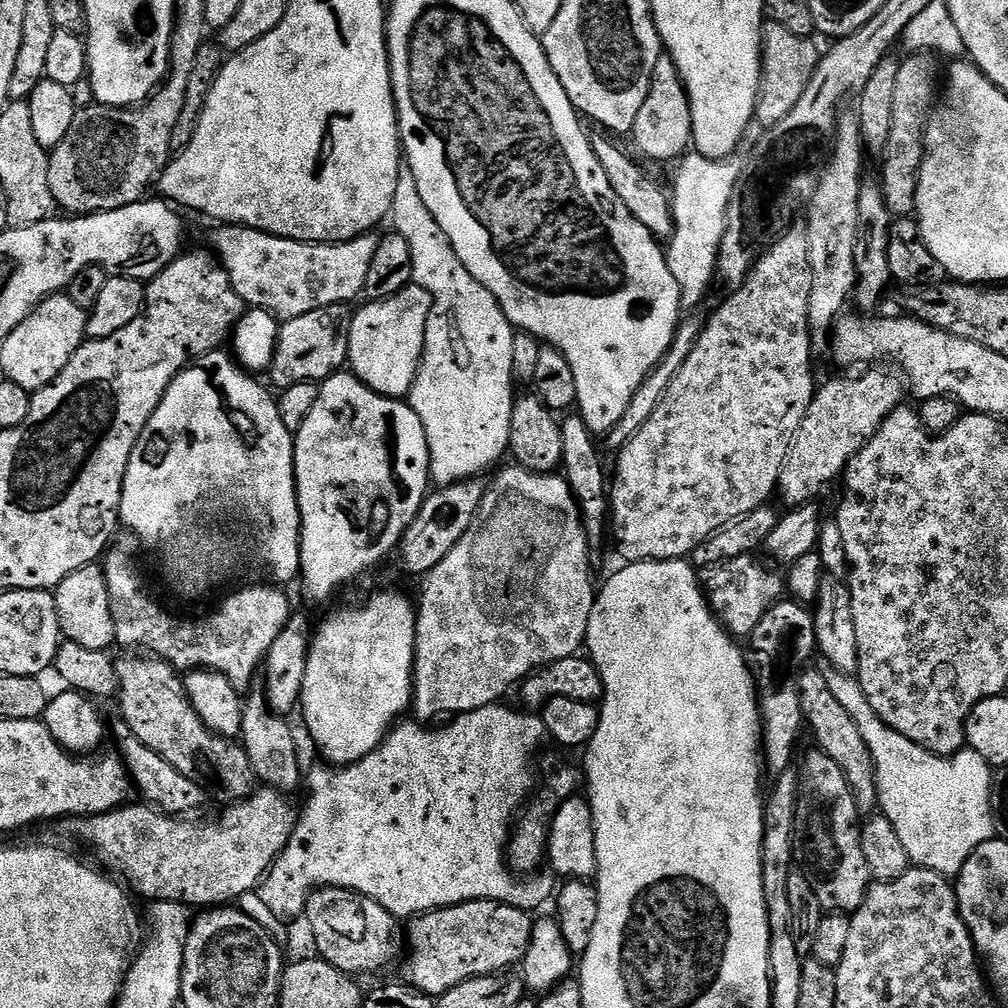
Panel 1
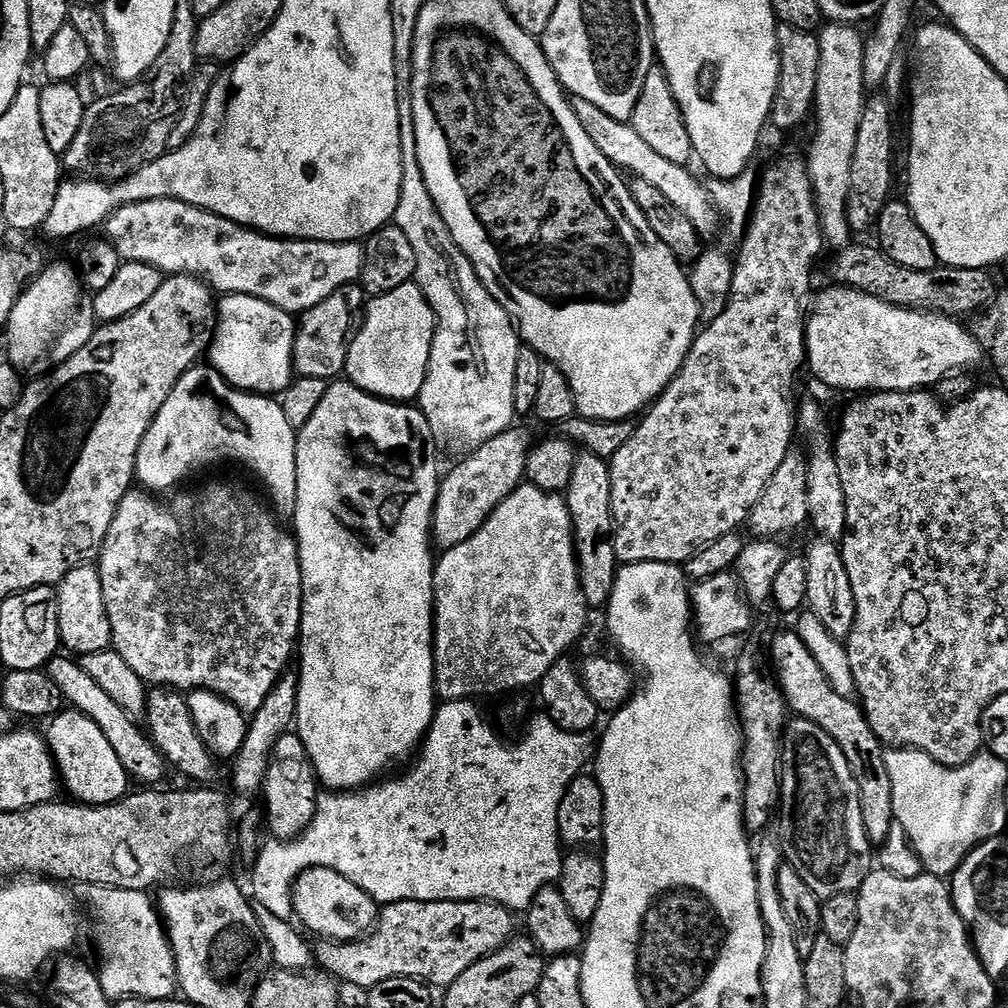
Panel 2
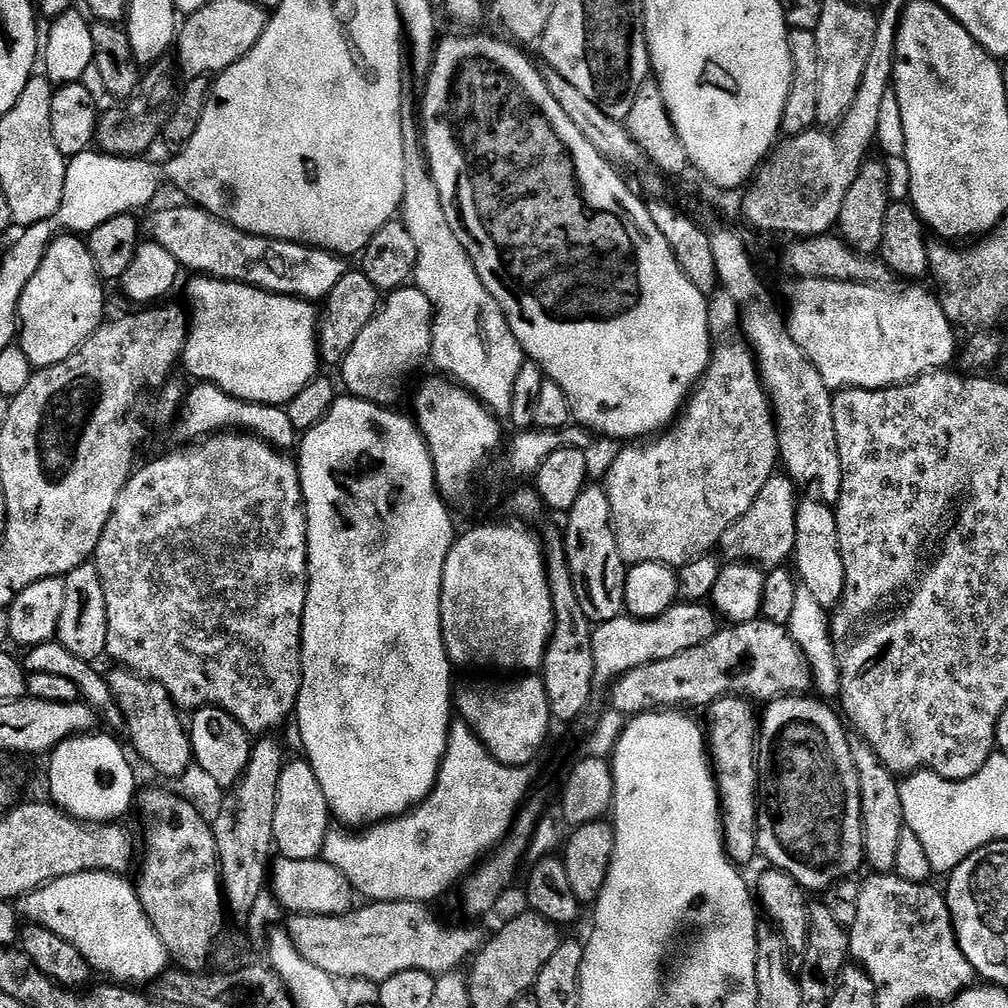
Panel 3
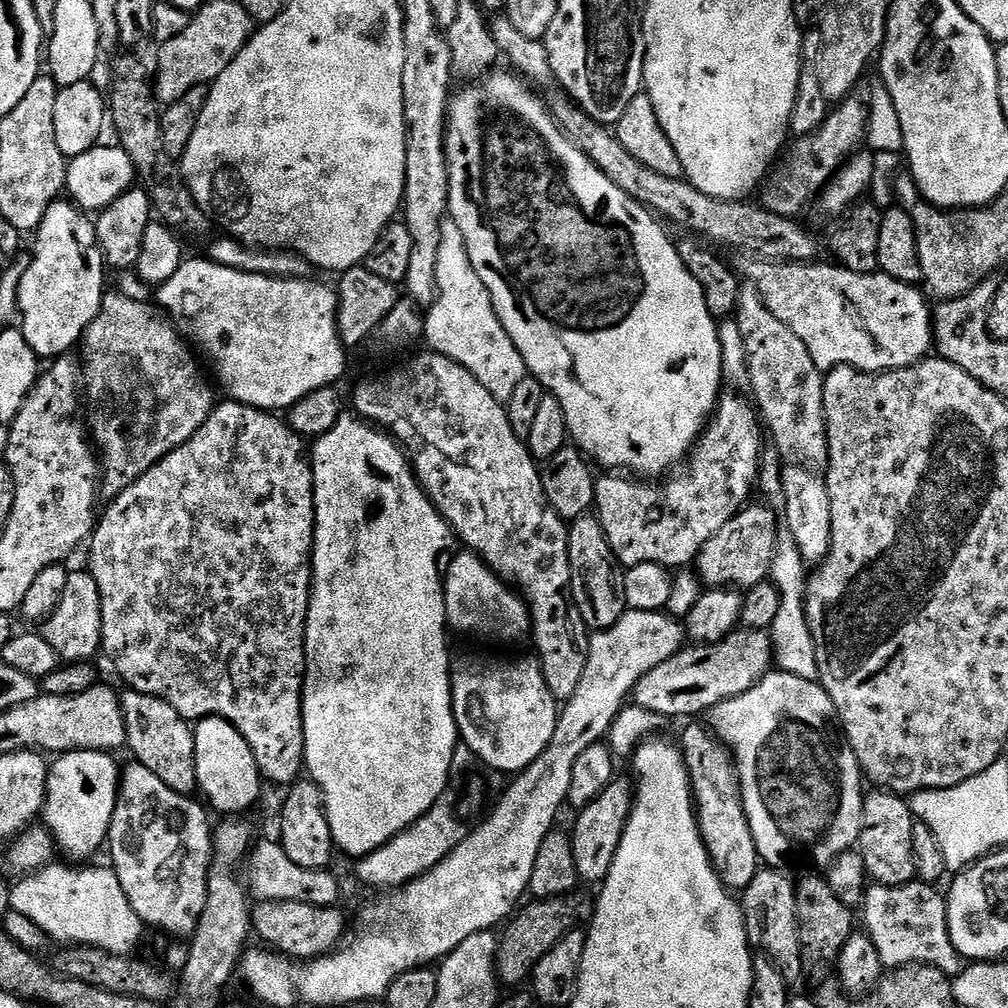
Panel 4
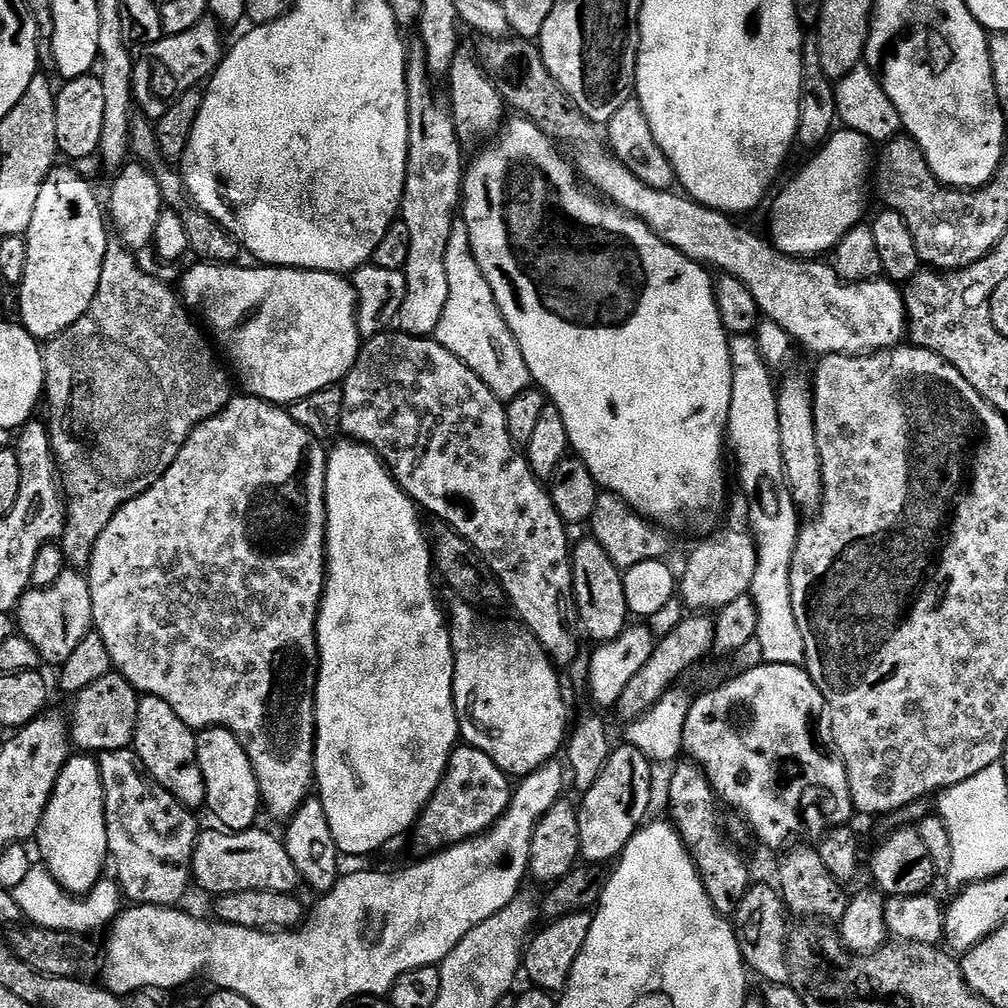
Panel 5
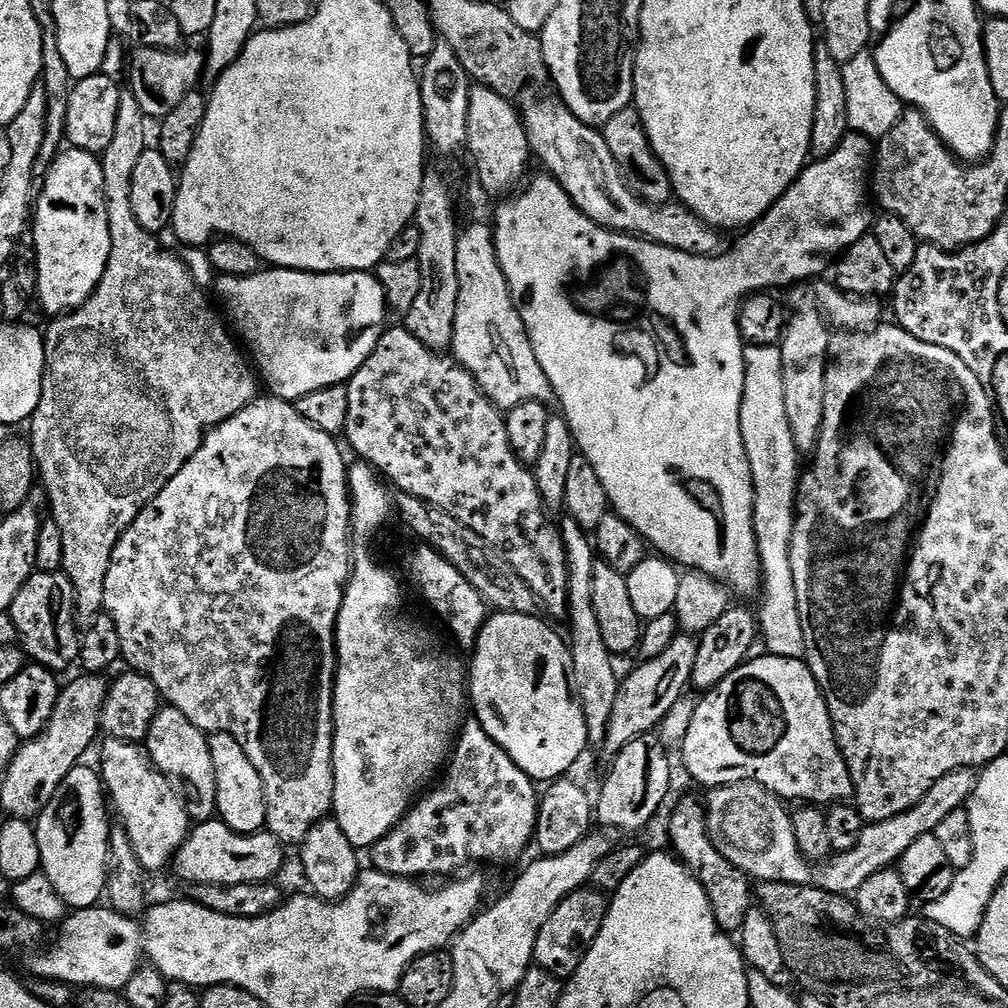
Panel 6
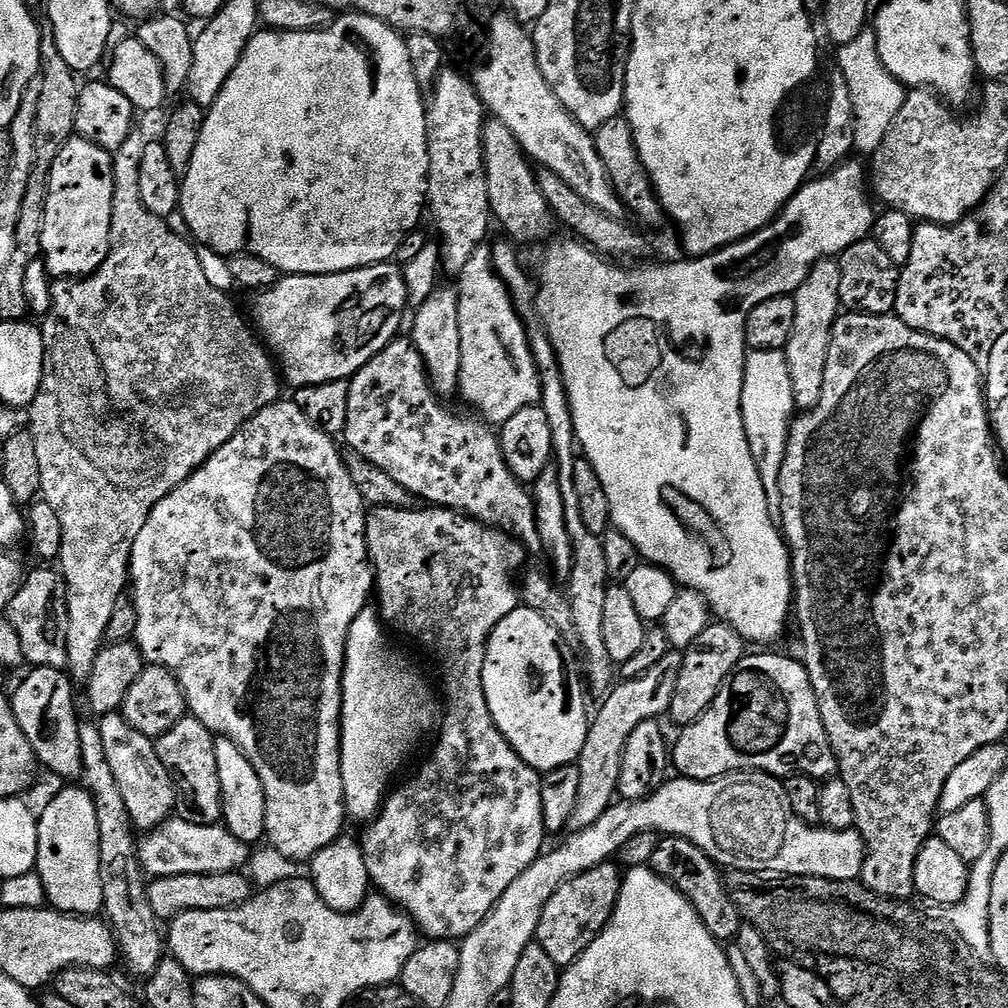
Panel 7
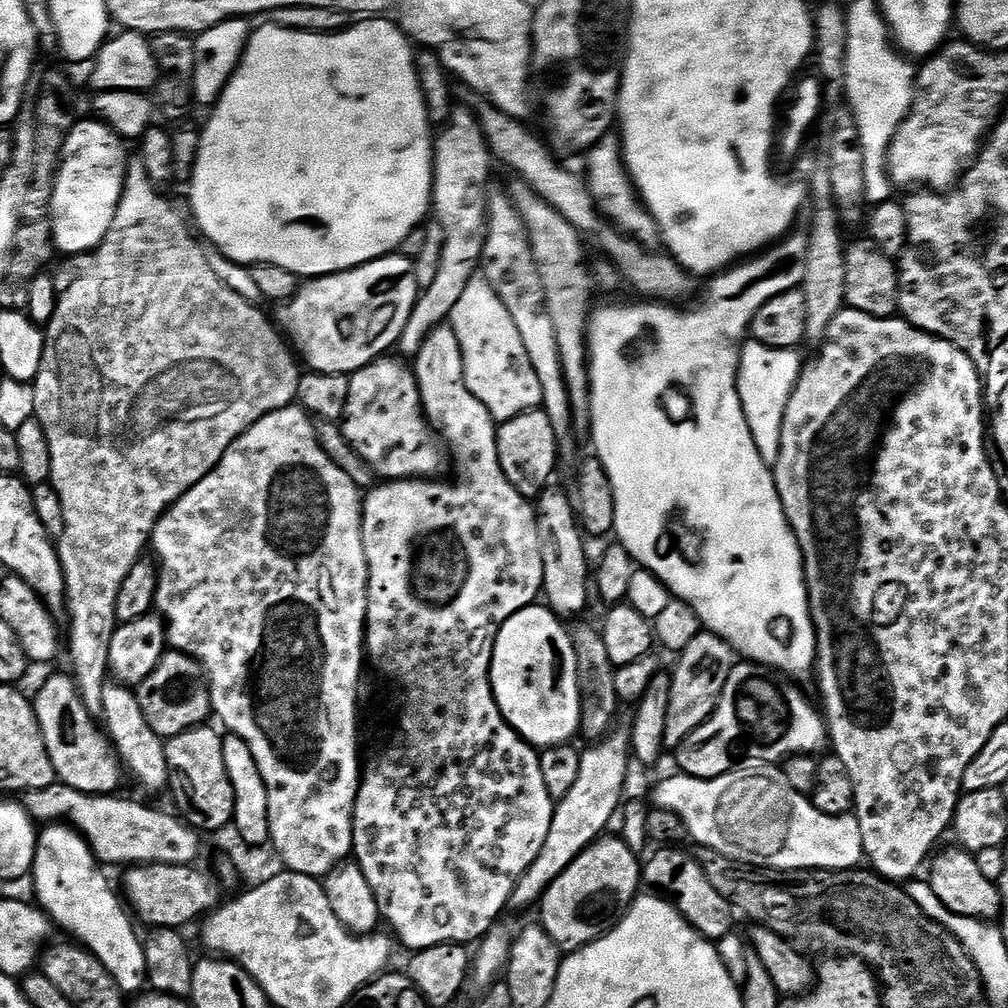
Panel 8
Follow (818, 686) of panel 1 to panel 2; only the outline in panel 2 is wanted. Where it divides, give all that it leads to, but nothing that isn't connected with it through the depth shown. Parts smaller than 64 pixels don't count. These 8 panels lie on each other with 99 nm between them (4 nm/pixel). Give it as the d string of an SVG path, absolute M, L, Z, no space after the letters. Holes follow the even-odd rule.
M799 631L778 633L772 640L770 660L789 709L797 717L826 730L826 734L830 734L830 738L838 744L838 750L846 754L850 774L854 774L858 786L858 802L862 802L862 826L866 826L871 844L884 844L886 834L890 834L890 826L896 819L890 770L884 761L885 745L881 744L874 730L870 730L870 722L864 717L863 708L855 699L838 694L834 686L830 686L830 678L822 674L822 666L818 666L814 654L806 650L806 642L802 642Z

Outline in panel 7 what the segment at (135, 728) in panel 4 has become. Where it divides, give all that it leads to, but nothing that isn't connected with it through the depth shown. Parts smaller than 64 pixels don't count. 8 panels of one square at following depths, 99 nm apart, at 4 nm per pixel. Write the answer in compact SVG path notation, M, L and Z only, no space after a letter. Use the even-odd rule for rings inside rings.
M188 714L185 715L184 719L179 720L179 722L174 725L166 734L155 737L154 743L156 746L156 753L158 758L162 758L162 766L166 766L166 770L172 775L172 780L176 784L177 793L180 797L178 800L179 808L178 814L186 822L194 822L195 824L220 824L223 814L224 814L224 803L222 802L222 782L218 782L218 758L214 758L214 746L216 745L217 737L212 731L210 731L206 726L202 726L202 722L196 719L195 716Z

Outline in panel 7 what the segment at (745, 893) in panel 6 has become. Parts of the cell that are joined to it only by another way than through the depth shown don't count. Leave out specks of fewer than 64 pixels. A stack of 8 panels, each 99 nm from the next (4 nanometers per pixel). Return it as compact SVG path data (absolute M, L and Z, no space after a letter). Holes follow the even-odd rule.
M664 836L658 850L654 850L654 858L650 867L667 884L673 884L685 896L692 909L698 914L698 918L706 926L706 930L710 930L710 934L715 940L735 941L736 935L740 932L742 917L738 906L728 893L725 877L716 861L709 858L702 849L694 846L694 842L690 842L686 838Z

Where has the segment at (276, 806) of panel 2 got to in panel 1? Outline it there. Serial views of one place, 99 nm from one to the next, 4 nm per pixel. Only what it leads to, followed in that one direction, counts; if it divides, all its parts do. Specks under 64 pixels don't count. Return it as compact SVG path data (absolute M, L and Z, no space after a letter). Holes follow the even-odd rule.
M249 691L244 700L242 710L242 730L239 739L250 758L250 766L257 781L269 788L287 793L288 788L301 787L302 768L300 772L300 752L296 749L296 736L292 733L289 722L283 716L277 716L272 707L266 702L263 691Z

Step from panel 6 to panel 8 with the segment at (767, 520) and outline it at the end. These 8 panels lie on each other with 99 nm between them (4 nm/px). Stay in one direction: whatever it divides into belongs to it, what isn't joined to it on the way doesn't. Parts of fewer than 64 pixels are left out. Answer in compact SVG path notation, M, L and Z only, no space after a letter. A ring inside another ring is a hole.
M749 339L740 350L740 365L736 375L736 389L754 438L758 454L764 460L774 462L782 446L782 418L786 414L786 402L800 377L802 359L796 348L771 348L762 342Z

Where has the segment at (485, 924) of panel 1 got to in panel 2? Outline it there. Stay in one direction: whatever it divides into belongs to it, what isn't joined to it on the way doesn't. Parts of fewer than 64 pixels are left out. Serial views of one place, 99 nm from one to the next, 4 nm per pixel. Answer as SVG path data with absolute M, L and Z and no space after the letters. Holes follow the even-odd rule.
M403 900L383 905L378 927L364 939L351 944L317 943L314 960L341 985L353 984L361 990L390 978L414 978L429 986L447 986L456 981L458 974L466 974L474 962L513 939L512 920L513 913L489 900Z

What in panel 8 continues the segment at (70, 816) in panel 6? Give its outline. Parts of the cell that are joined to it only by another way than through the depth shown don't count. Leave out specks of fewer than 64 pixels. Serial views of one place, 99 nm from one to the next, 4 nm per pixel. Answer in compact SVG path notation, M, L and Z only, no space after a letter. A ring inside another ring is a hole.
M52 822L45 828L48 829L45 832L43 829L36 837L36 857L30 873L32 881L36 883L35 903L43 908L49 920L59 931L61 928L62 931L69 932L72 935L69 937L75 943L87 948L89 952L93 952L107 968L115 969L116 964L126 963L128 960L127 948L139 949L142 940L140 936L139 938L136 937L137 925L134 923L133 917L126 911L121 897L119 895L116 897L112 893L107 878L100 873L102 868L96 859L96 855L92 853L83 836L67 823Z

